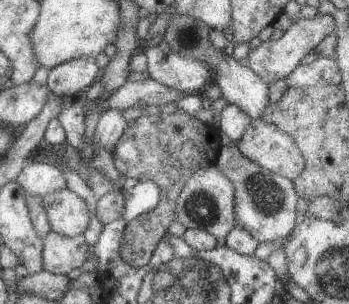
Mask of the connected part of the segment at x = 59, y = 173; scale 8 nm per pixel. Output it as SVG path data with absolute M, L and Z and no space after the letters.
M44 161L24 166L17 177L17 182L26 193L40 196L54 193L57 189L67 188L62 169Z

